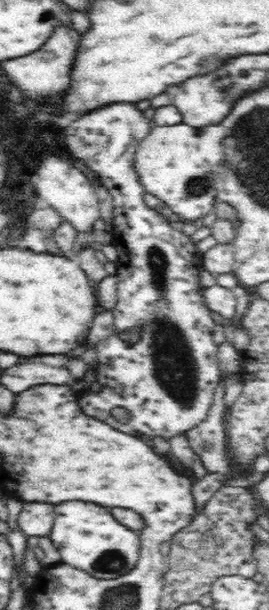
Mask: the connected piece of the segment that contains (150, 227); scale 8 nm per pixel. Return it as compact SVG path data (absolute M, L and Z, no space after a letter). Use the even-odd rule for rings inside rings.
M116 105L103 109L104 113L92 112L82 120L65 125L68 155L88 174L96 175L104 187L108 188L113 199L111 245L117 249L119 260L116 278L118 305L113 311L112 333L103 341L97 351L98 366L95 369L100 391L92 391L80 397L80 405L84 405L84 413L96 417L114 429L132 433L144 433L150 437L174 437L186 434L208 417L215 404L216 391L219 387L219 370L217 366L218 345L214 343L217 325L210 316L210 309L205 303L202 287L198 283L198 275L202 267L196 246L190 236L172 227L173 218L162 207L150 208L144 195L146 190L140 183L135 167L135 155L139 143L150 133L153 124L144 117L136 107ZM136 323L144 325L142 341L133 348L122 342L121 332L134 327ZM120 407L126 409L130 419L120 423L112 411Z

